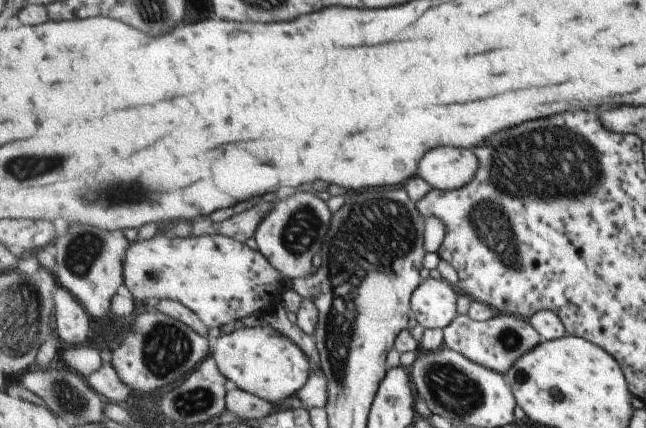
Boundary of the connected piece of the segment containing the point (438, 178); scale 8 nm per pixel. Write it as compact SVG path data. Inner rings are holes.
M435 148L421 160L418 175L435 189L455 190L467 186L478 173L480 162L467 148Z

